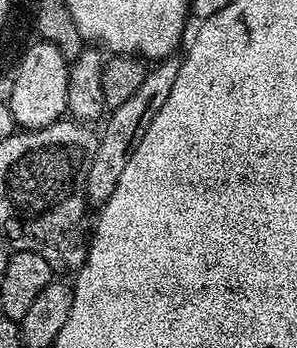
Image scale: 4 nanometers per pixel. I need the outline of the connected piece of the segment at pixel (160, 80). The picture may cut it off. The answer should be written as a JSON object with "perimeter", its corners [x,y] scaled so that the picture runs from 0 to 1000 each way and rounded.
{"perimeter":[[[572,161],[552,172],[532,175],[529,190],[492,210],[481,241],[468,241],[468,256],[455,261],[455,276],[441,276],[418,299],[401,299],[350,342],[347,365],[354,376],[337,376],[327,425],[313,434],[313,457],[293,494],[293,529],[286,532],[286,575],[303,595],[337,598],[387,552],[387,529],[401,529],[401,506],[414,506],[414,483],[428,483],[428,460],[455,437],[468,402],[508,368],[508,345],[522,345],[522,322],[549,310],[562,290],[562,276],[576,267],[576,253],[589,241],[589,218],[603,218],[609,193],[609,167]]]}

